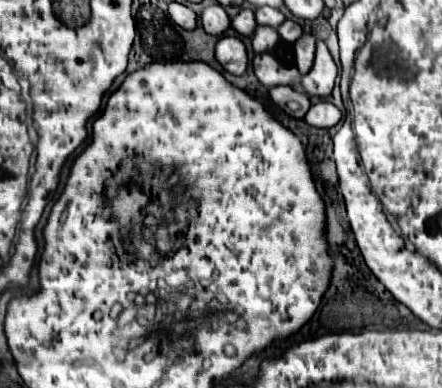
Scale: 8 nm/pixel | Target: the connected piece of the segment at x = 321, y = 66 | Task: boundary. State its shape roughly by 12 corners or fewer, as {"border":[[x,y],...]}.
{"border":[[318,40],[314,66],[302,76],[308,96],[328,98],[336,68],[326,44]]}

